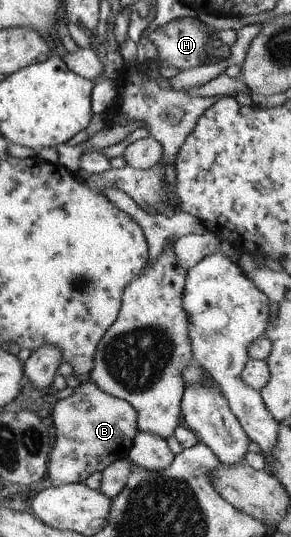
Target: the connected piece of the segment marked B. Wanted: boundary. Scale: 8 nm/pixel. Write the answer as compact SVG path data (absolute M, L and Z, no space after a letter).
M83 381L74 389L73 395L58 401L54 407L52 421L55 429L55 443L47 463L48 477L51 483L60 487L66 484L84 484L94 472L105 470L113 461L129 455L137 429L137 411L127 401L112 397L93 383Z

